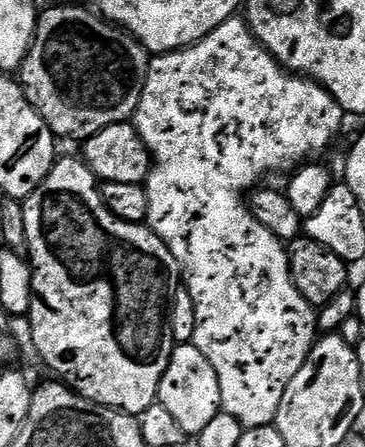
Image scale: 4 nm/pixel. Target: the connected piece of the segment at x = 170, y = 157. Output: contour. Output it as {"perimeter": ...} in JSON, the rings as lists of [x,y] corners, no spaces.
{"perimeter":[[[240,17],[227,19],[222,25],[218,25],[218,29],[214,29],[214,33],[210,33],[205,39],[199,39],[192,47],[183,47],[181,51],[169,51],[166,55],[157,55],[148,64],[146,85],[142,89],[142,97],[138,101],[138,109],[134,116],[136,131],[142,142],[145,143],[145,147],[151,155],[151,162],[154,164],[146,180],[148,193],[146,223],[152,228],[152,232],[168,246],[170,253],[174,253],[174,257],[183,268],[182,283],[187,287],[196,310],[196,328],[191,343],[199,351],[206,353],[206,361],[210,361],[210,365],[214,365],[214,373],[218,373],[218,385],[222,389],[220,406],[223,414],[234,416],[245,429],[271,427],[275,424],[282,393],[286,389],[286,385],[290,385],[294,373],[298,373],[298,369],[302,369],[306,357],[312,351],[312,344],[318,338],[318,330],[316,331],[318,311],[306,301],[306,297],[302,297],[302,293],[298,293],[298,289],[294,285],[292,271],[288,267],[289,252],[286,250],[285,244],[277,235],[270,233],[270,229],[266,229],[266,225],[262,225],[254,218],[243,191],[247,192],[249,189],[255,188],[261,182],[259,179],[267,171],[292,173],[305,161],[311,160],[313,157],[320,157],[316,155],[322,154],[331,145],[332,138],[339,133],[344,119],[346,120],[345,111],[341,109],[336,98],[325,87],[320,86],[313,79],[285,71],[280,66],[280,62],[252,34],[252,29],[247,22]]]}

